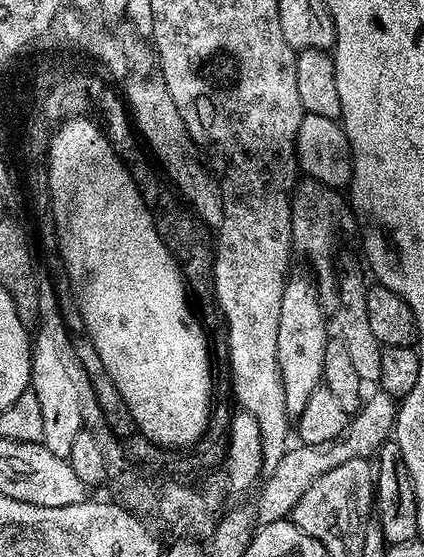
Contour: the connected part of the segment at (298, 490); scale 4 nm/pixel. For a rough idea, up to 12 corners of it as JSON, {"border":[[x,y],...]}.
{"border":[[377,393],[344,433],[294,445],[261,480],[256,519],[293,512],[316,477],[373,460],[391,438],[399,404]]}

